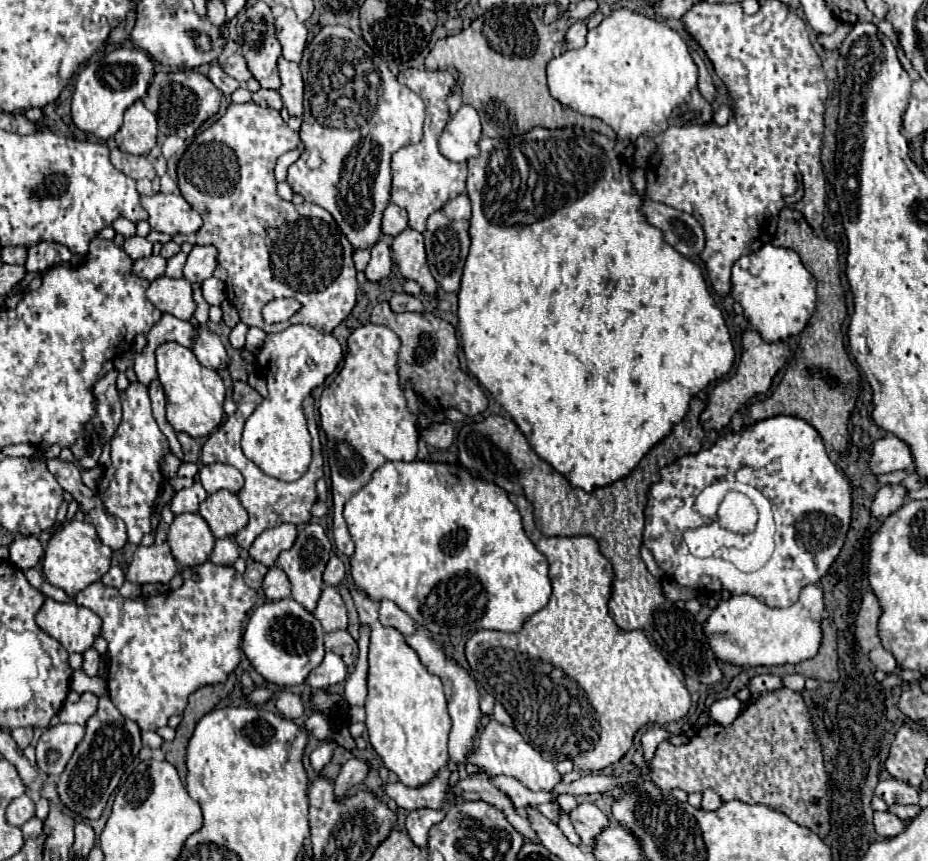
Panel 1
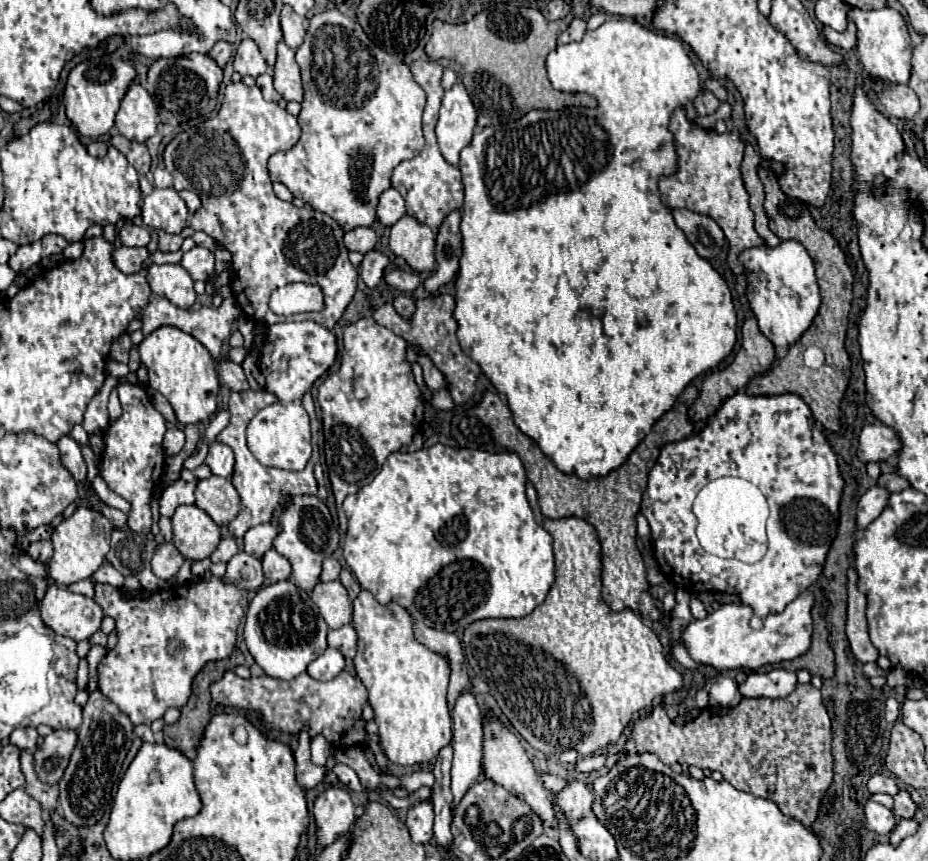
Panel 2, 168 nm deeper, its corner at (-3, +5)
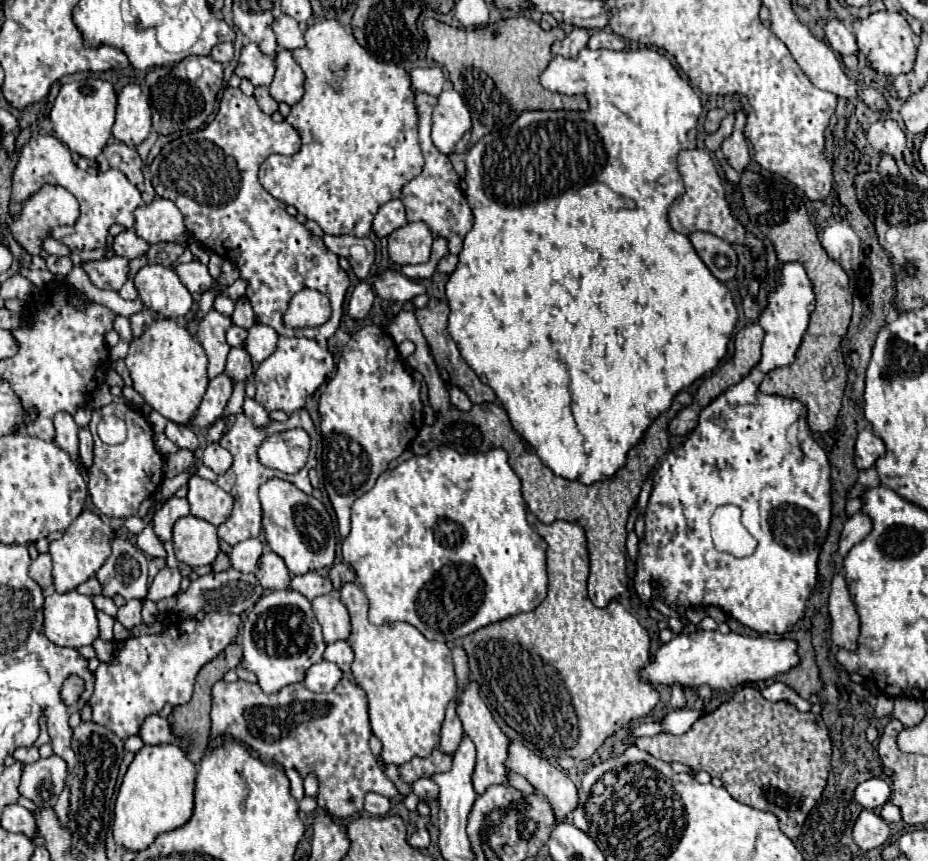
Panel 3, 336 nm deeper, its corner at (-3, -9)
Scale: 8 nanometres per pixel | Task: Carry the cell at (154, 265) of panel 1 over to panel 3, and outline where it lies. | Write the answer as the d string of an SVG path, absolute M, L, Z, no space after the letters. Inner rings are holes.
M112 256L104 260L88 260L82 264L82 268L94 286L104 290L120 290L128 280L128 264L130 262L126 258Z

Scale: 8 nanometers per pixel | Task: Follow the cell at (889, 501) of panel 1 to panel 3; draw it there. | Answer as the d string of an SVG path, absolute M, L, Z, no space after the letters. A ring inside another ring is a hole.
M858 512L858 514L850 516L848 522L844 524L844 530L842 530L842 536L840 536L838 554L846 556L852 546L860 544L870 534L870 530L872 530L872 520L870 520L868 514Z

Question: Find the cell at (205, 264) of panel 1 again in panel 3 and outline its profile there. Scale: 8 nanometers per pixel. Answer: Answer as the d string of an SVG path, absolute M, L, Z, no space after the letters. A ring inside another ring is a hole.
M192 260L188 264L180 264L176 268L176 274L178 278L182 280L182 284L194 294L202 294L206 292L210 286L212 286L212 276L208 272L208 268L200 262L200 260Z

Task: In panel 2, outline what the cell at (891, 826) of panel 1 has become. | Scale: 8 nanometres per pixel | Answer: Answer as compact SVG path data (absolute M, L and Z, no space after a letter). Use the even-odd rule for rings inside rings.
M874 800L866 802L866 806L864 806L864 818L866 818L866 822L864 822L866 830L876 832L876 834L890 834L892 828L896 826L892 810L884 808L882 804L878 804Z

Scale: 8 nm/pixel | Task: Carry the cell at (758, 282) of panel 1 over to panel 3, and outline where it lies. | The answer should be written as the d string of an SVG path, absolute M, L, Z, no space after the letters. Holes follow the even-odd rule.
M780 264L776 268L776 280L778 282L774 290L768 292L766 308L758 318L758 324L766 332L762 360L740 384L728 388L700 412L698 428L680 448L666 454L654 474L656 480L652 478L650 504L644 514L646 530L644 540L640 542L633 584L636 595L646 606L652 606L654 589L651 583L656 580L662 586L664 600L670 606L718 606L740 624L760 634L786 634L804 616L806 600L818 582L818 554L826 540L832 518L830 466L826 466L826 472L818 472L818 478L802 478L800 466L804 452L800 446L792 446L786 440L786 430L804 414L804 404L792 398L766 396L758 390L758 384L768 372L794 362L796 350L816 304L814 286L802 264ZM728 502L734 502L744 510L742 524L758 538L758 548L750 558L738 560L730 554L718 554L712 544L708 518L716 506Z

